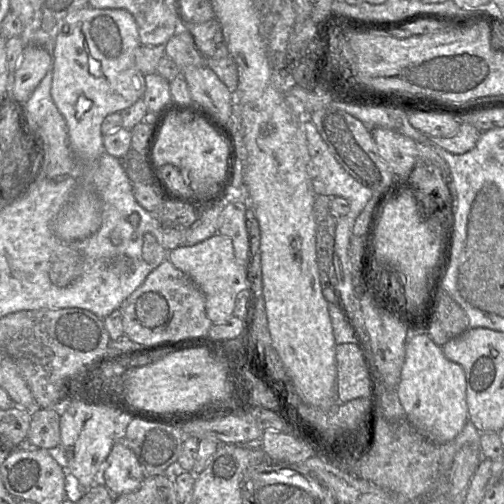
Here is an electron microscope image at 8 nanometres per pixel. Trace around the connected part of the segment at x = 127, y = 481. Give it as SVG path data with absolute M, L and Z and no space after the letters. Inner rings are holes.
M116 441L104 462L100 481L114 496L119 496L137 490L144 478L134 452L122 441Z

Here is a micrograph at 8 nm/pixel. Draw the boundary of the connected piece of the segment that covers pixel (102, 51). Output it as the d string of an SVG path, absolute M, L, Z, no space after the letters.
M87 6L70 12L61 31L52 52L51 96L66 121L76 157L94 163L106 153L101 129L105 117L132 106L145 92L145 76L135 64L136 50L142 45L138 27L125 9Z

